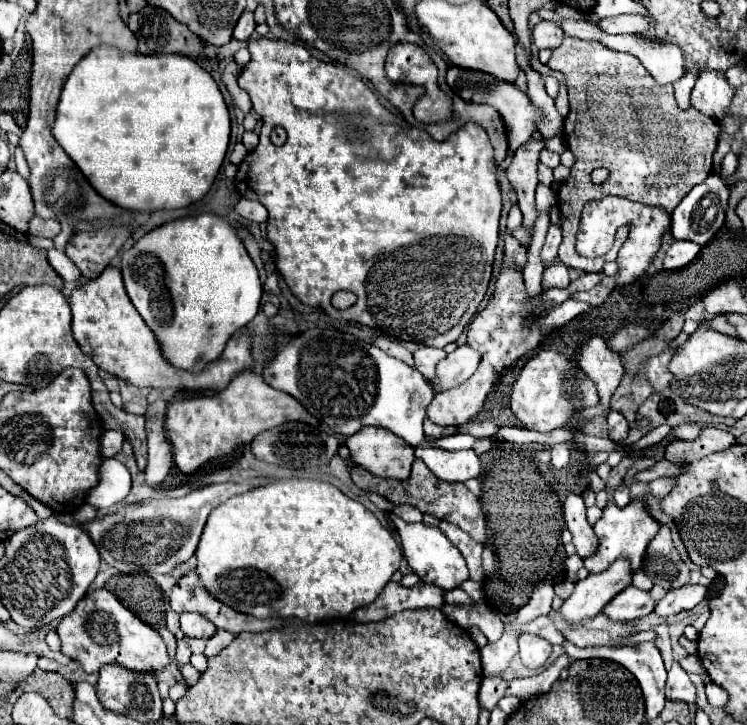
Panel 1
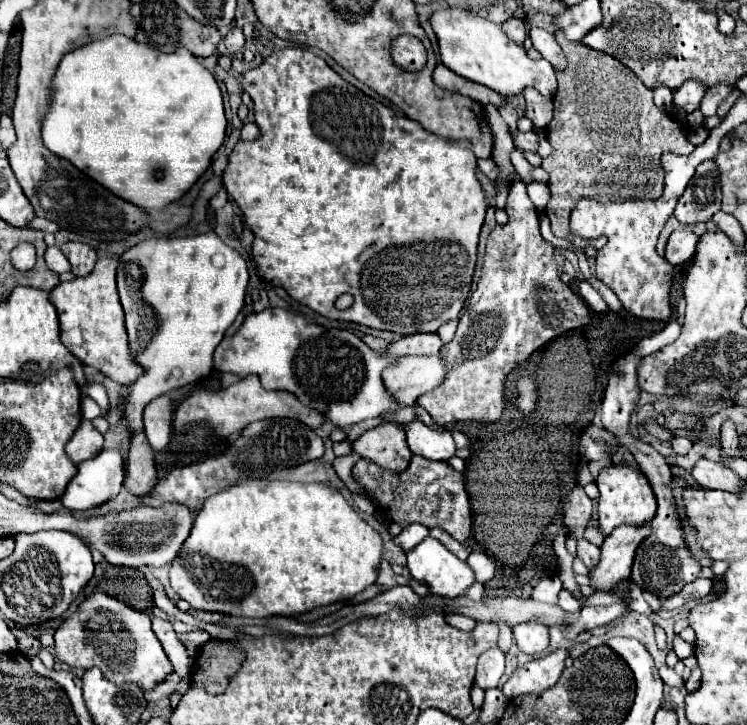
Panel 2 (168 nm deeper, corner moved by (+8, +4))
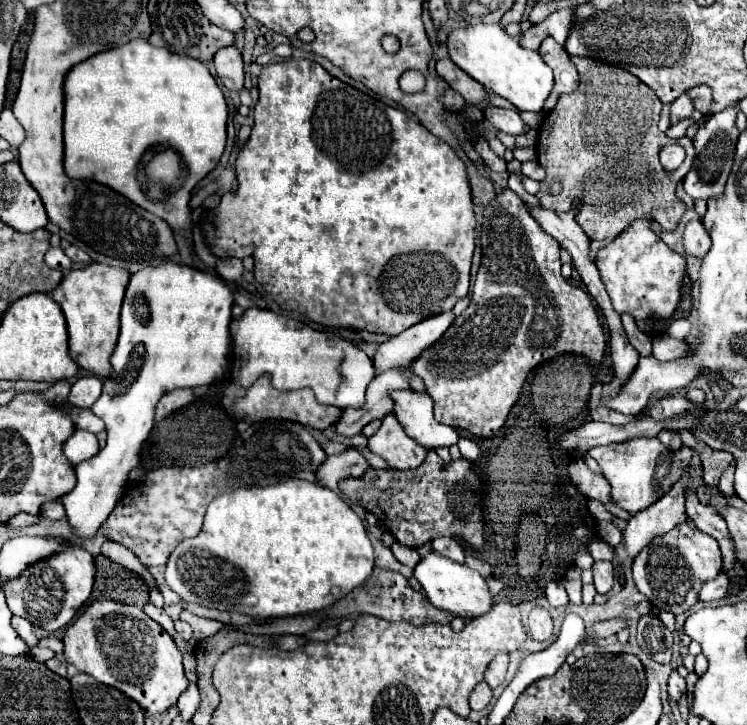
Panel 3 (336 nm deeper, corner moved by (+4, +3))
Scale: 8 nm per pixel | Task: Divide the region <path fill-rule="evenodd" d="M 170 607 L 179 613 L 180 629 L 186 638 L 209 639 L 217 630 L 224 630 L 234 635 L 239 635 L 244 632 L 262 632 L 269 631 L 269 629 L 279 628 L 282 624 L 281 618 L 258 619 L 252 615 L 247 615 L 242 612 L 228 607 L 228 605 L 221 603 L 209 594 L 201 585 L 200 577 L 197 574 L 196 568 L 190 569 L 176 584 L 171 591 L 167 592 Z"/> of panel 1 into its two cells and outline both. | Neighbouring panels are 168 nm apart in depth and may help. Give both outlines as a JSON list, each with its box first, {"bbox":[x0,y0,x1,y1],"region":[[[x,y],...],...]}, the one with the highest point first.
[{"bbox":[167,568,282,635],"region":[[[196,568],[190,569],[176,584],[172,587],[171,591],[167,592],[170,607],[179,614],[184,613],[198,613],[203,615],[210,623],[216,626],[218,630],[228,631],[234,635],[239,635],[244,632],[262,632],[269,631],[269,629],[279,628],[282,624],[281,618],[271,619],[258,619],[252,615],[247,615],[242,612],[228,607],[228,605],[221,603],[220,601],[213,598],[212,594],[209,594],[208,590],[205,590],[204,586],[201,585],[200,577],[197,574]]]},{"bbox":[179,612,217,639],"region":[[[187,612],[179,617],[179,628],[186,638],[209,639],[217,632],[216,626],[198,613]]]}]

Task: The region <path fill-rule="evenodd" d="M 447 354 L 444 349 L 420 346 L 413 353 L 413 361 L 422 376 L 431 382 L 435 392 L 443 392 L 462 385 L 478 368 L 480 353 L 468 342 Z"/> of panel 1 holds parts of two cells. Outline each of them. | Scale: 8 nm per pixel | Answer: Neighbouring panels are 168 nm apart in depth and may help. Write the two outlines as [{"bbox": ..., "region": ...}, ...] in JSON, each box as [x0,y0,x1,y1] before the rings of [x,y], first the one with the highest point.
[{"bbox":[431,342,480,392],"region":[[[468,342],[444,356],[436,366],[436,379],[431,384],[435,392],[443,392],[462,385],[478,368],[480,353],[468,346]]]},{"bbox":[413,346,447,383],"region":[[[420,346],[417,351],[413,353],[413,361],[419,373],[433,383],[436,379],[436,366],[441,359],[444,359],[447,353],[444,349],[437,349],[436,347]]]}]

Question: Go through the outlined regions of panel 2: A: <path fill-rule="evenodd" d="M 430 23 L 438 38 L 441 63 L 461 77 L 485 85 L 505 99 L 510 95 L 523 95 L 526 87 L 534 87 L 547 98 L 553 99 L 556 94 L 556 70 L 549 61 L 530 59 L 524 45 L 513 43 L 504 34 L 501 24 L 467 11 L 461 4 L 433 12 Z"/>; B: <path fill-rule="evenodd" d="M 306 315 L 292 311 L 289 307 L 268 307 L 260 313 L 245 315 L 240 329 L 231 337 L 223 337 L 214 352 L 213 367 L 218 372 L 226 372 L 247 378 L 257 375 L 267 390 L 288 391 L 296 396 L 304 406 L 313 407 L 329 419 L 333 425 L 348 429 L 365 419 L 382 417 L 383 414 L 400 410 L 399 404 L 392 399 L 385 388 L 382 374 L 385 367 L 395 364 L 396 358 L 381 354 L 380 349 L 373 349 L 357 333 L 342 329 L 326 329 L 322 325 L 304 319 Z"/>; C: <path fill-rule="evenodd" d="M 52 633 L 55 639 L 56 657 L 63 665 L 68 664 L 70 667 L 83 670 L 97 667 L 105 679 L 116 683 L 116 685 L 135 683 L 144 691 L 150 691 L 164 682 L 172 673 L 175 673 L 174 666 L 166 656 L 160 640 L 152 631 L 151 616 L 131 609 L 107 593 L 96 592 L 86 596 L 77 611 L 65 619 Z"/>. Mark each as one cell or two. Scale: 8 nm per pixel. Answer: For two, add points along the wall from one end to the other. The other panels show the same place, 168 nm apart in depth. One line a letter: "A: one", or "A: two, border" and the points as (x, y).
A: one
B: one
C: one

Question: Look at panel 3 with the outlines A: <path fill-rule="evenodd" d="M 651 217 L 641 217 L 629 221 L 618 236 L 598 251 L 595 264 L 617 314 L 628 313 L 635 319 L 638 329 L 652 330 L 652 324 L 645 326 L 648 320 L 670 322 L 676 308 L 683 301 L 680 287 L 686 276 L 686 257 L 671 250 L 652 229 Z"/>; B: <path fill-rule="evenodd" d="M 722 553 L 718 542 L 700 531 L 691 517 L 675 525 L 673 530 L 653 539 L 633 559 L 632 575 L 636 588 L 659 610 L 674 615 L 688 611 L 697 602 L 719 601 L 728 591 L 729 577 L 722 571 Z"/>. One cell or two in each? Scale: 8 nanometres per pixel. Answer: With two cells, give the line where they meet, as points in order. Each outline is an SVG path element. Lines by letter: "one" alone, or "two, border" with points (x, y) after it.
A: one
B: two, border (721, 571), (711, 579), (708, 579), (700, 587), (697, 595), (699, 599)

